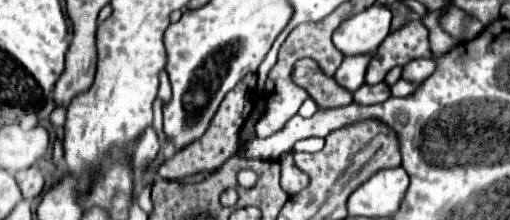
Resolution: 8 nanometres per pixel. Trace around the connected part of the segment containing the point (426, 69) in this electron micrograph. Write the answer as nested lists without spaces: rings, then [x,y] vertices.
[[[419,58],[419,60],[411,60],[409,64],[403,66],[403,72],[401,72],[401,78],[407,80],[407,82],[423,82],[427,76],[433,74],[433,68],[435,68],[435,62],[431,60],[425,60],[425,58]]]

